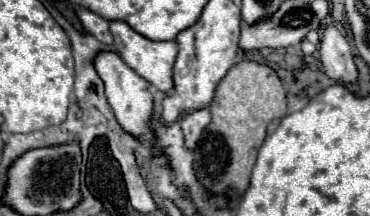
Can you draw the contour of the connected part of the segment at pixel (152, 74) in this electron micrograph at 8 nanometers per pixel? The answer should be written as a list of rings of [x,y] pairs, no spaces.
[[[111,22],[117,54],[123,62],[143,76],[157,90],[169,94],[173,90],[173,64],[177,58],[177,42],[153,42],[137,34],[125,22]]]

